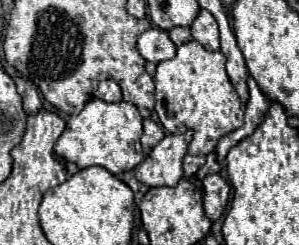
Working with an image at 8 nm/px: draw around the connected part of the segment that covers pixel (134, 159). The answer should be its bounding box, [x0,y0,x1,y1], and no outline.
[54,99,144,175]

